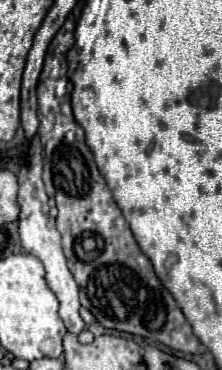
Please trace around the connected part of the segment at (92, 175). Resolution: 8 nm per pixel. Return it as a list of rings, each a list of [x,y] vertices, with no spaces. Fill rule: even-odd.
[[[68,16],[68,20],[62,24],[62,28],[56,32],[54,40],[50,42],[50,48],[48,48],[46,60],[44,60],[44,68],[42,68],[42,74],[38,80],[36,96],[38,96],[38,120],[40,120],[38,134],[42,138],[42,146],[44,146],[44,184],[46,184],[48,196],[54,196],[54,200],[56,200],[56,208],[58,208],[56,228],[62,236],[62,248],[64,248],[64,254],[68,260],[68,270],[72,272],[72,276],[80,288],[80,304],[84,308],[88,308],[92,312],[92,316],[104,328],[112,328],[112,330],[120,330],[120,332],[128,332],[128,334],[138,334],[138,336],[144,336],[150,340],[158,340],[158,342],[162,342],[174,350],[180,350],[180,352],[202,354],[204,346],[192,334],[192,328],[186,322],[176,300],[172,298],[170,292],[166,292],[166,288],[162,286],[162,282],[154,274],[150,260],[138,248],[138,244],[136,244],[136,240],[128,228],[128,222],[124,220],[120,208],[116,206],[112,192],[108,190],[102,174],[96,168],[92,152],[84,142],[84,130],[80,128],[80,124],[72,116],[72,108],[70,108],[72,82],[66,76],[66,70],[68,70],[66,54],[68,54],[72,44],[74,44],[74,18]],[[82,232],[94,232],[94,236],[100,236],[104,240],[102,250],[94,252],[92,258],[90,258],[90,254],[82,252],[82,246],[80,246]]]

